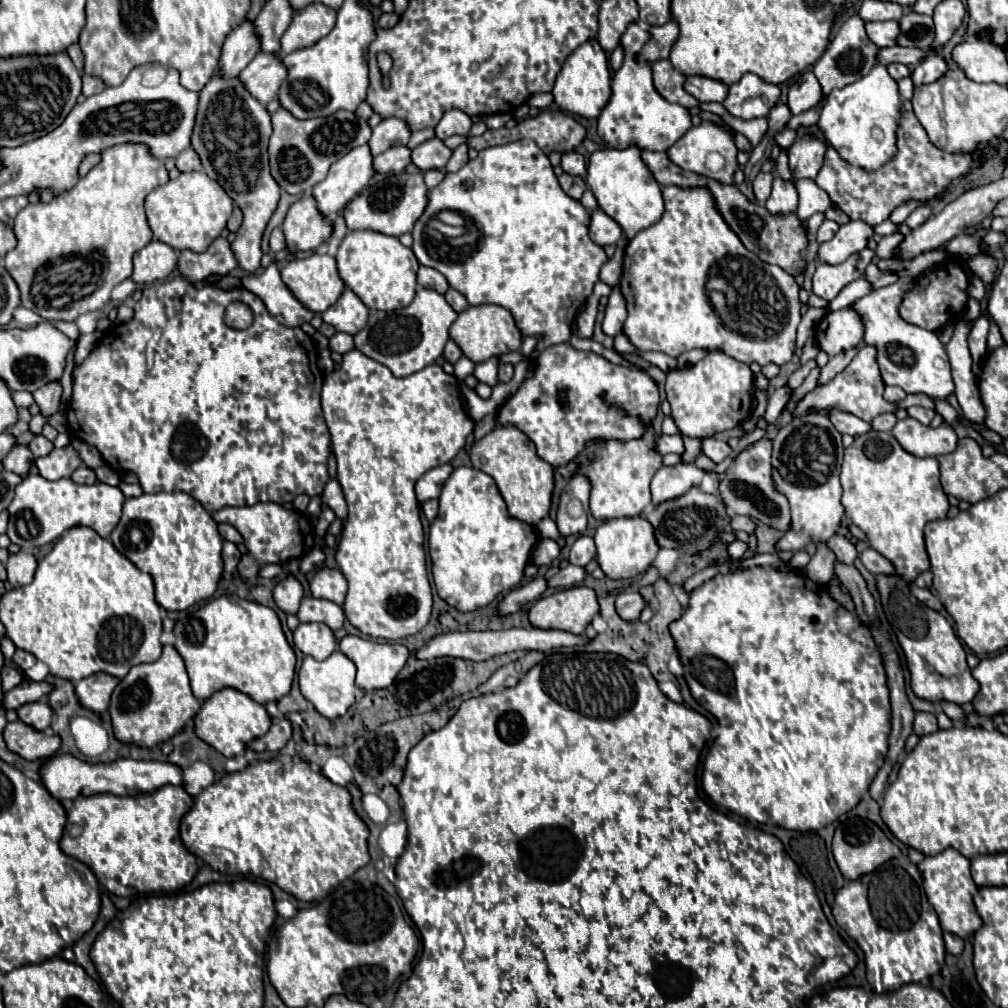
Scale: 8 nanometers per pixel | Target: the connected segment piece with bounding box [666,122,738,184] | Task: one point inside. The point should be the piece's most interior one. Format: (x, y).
(690, 152)

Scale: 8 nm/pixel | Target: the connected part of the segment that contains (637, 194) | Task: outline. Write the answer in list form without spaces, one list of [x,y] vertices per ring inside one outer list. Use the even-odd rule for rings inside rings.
[[[606,148],[594,152],[588,162],[586,184],[594,192],[598,208],[618,222],[628,240],[632,240],[640,230],[656,224],[664,214],[660,184],[654,180],[654,176],[650,176],[650,170],[644,166],[638,148]]]

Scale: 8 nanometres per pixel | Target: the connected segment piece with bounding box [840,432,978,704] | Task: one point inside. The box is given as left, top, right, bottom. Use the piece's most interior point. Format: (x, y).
(889, 494)

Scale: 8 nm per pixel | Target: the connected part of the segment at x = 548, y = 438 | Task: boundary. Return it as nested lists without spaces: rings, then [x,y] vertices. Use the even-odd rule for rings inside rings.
[[[558,344],[546,348],[534,362],[532,378],[512,394],[498,410],[498,426],[516,426],[522,430],[536,446],[536,454],[552,466],[562,466],[574,460],[580,452],[586,450],[590,442],[606,440],[636,440],[642,438],[644,430],[652,426],[658,412],[660,396],[652,378],[642,370],[632,370],[608,362],[606,358],[594,352],[580,352],[570,344]],[[560,394],[566,394],[566,402],[560,400]]]

